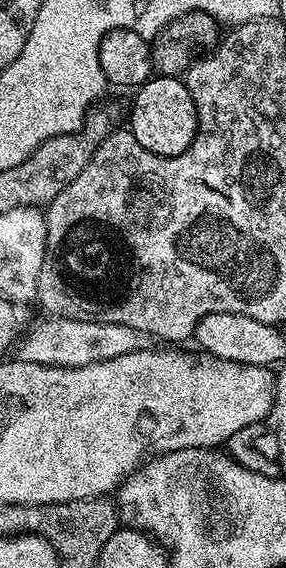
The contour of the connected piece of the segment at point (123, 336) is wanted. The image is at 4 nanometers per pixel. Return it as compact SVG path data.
M43 318L30 325L17 341L18 359L41 366L54 368L76 368L105 362L109 358L121 358L121 354L133 354L143 348L152 347L152 337L129 326L113 325L109 322L73 321Z

